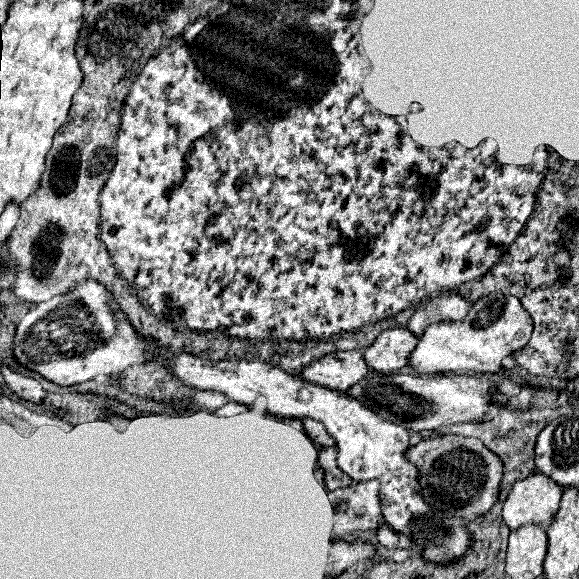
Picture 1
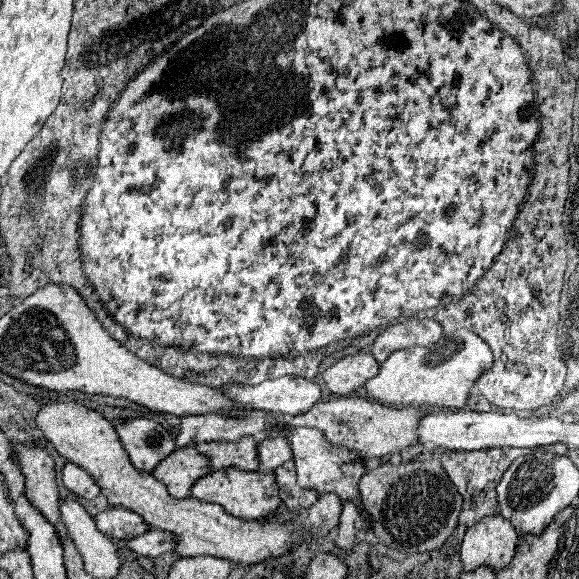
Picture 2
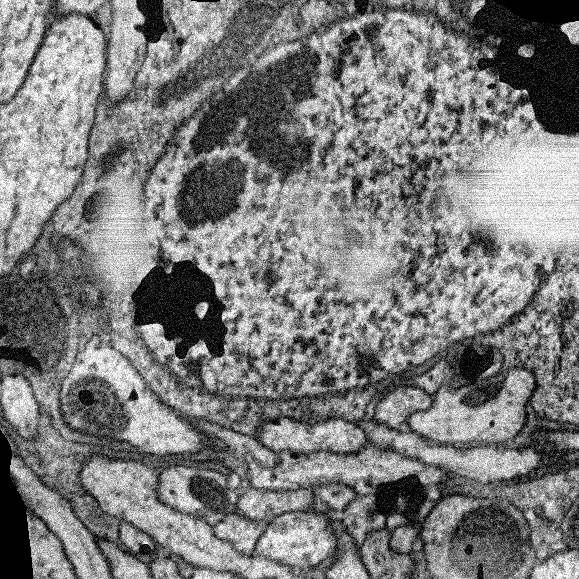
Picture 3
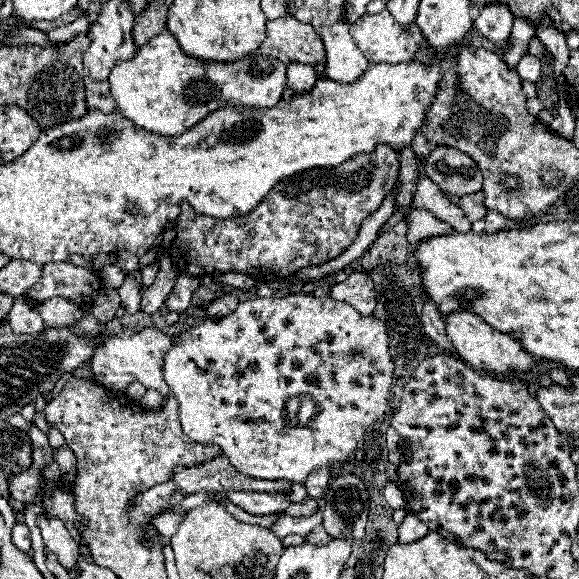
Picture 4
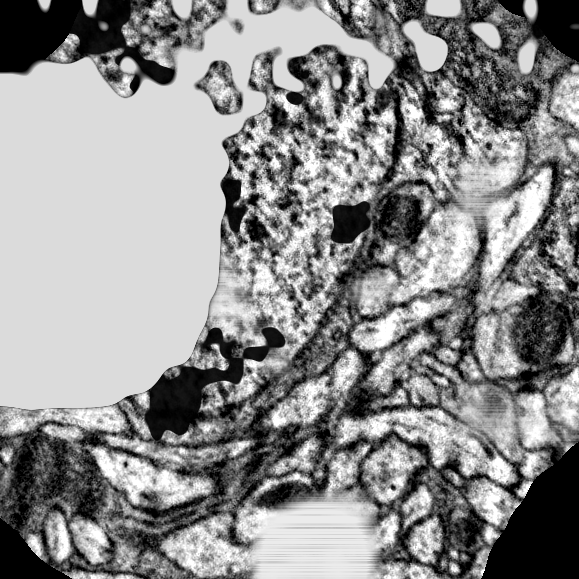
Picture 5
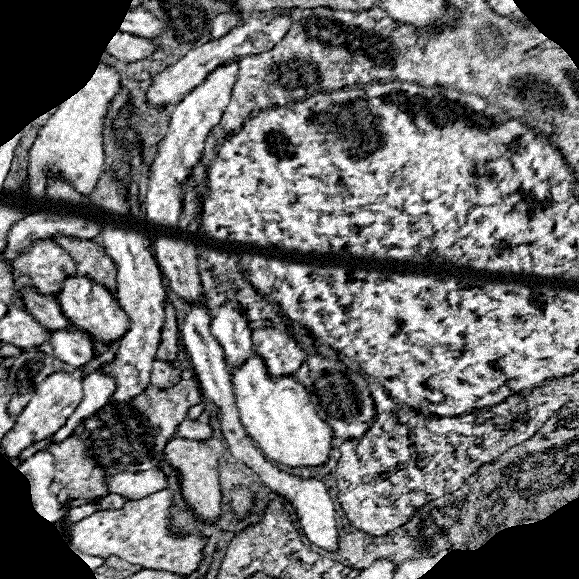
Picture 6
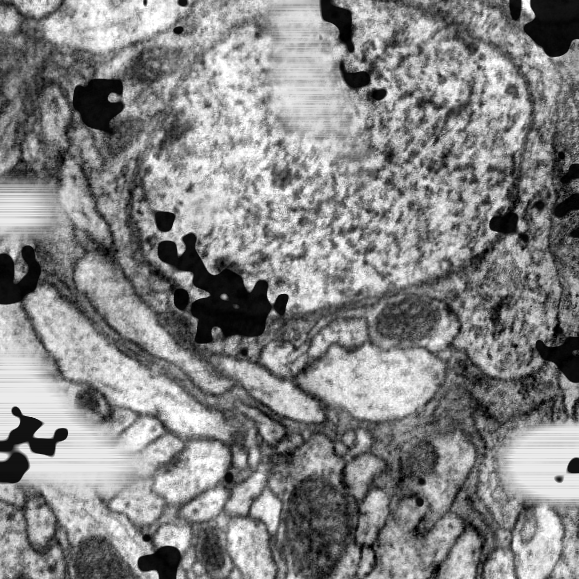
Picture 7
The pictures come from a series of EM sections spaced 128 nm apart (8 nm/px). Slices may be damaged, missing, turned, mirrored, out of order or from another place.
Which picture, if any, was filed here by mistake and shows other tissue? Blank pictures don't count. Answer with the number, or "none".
4

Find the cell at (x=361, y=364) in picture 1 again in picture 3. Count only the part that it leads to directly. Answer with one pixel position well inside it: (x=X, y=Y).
(x=342, y=437)

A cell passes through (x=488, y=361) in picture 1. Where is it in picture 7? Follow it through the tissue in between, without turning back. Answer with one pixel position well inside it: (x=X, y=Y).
(x=390, y=385)

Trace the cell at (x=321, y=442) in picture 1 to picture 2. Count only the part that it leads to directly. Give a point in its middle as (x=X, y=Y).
(x=274, y=453)

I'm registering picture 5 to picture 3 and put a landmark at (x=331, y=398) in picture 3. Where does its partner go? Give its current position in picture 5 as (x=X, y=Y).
(x=327, y=337)

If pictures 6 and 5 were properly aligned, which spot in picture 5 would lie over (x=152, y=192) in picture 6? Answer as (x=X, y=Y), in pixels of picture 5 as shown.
(x=202, y=448)

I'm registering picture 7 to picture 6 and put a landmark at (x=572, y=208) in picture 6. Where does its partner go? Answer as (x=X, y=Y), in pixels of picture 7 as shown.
(x=381, y=3)

